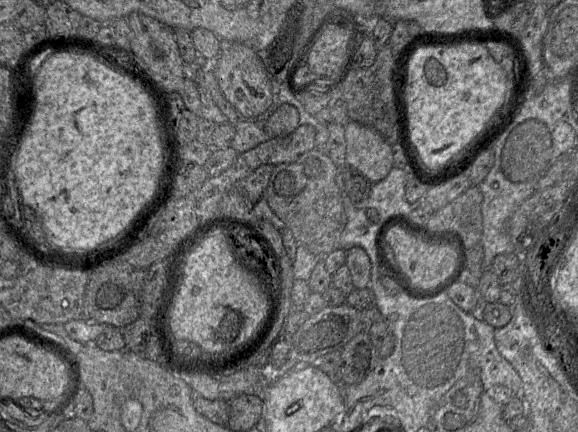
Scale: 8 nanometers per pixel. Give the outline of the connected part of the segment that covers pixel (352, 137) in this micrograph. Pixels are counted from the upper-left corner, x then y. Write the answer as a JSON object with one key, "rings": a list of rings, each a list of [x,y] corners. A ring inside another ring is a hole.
{"rings":[[[353,120],[343,124],[344,161],[371,183],[384,179],[393,167],[391,145],[373,128]]]}

